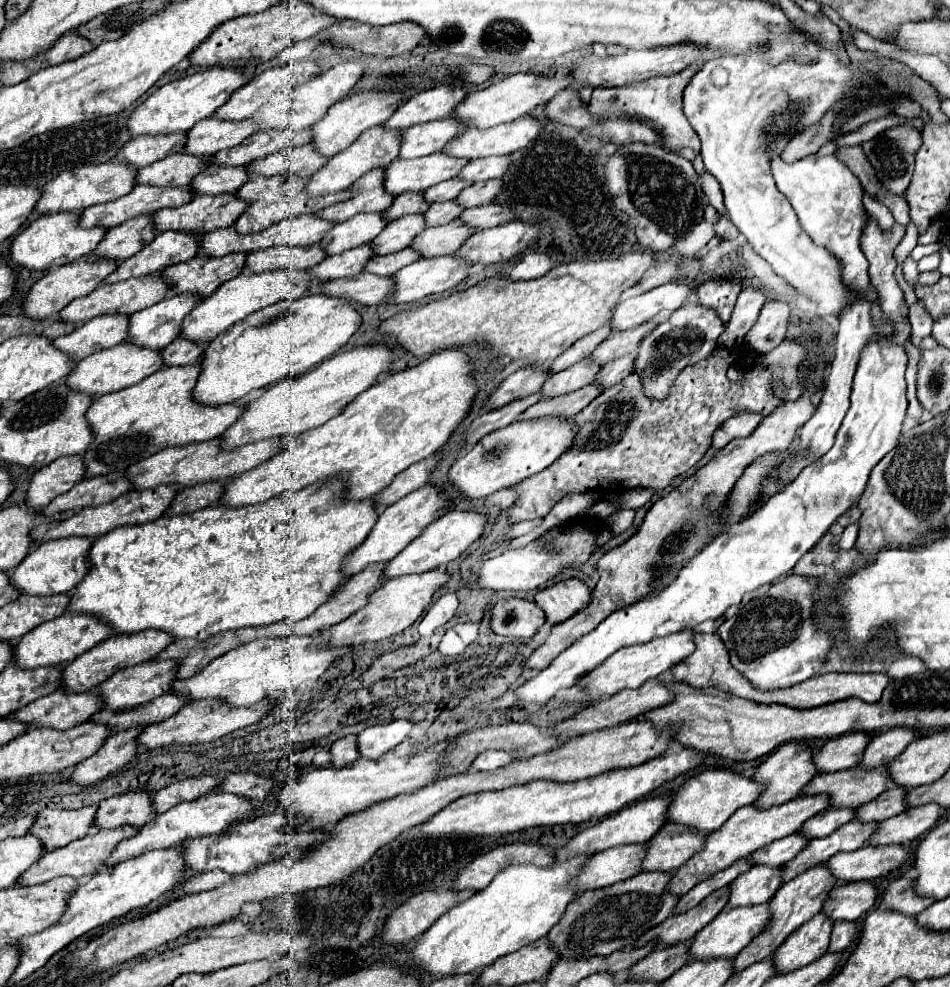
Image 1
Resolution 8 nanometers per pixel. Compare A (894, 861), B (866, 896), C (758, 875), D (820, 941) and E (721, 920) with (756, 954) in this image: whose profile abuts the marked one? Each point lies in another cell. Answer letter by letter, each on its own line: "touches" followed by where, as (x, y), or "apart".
A: touches (830, 873)
B: touches (825, 898)
C: touches (774, 894)
D: touches (795, 931)
E: touches (756, 934)

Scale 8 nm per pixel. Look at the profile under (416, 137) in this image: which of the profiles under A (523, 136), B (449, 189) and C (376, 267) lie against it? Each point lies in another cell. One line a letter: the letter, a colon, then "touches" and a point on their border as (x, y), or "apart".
A: touches (452, 138)
B: apart
C: apart

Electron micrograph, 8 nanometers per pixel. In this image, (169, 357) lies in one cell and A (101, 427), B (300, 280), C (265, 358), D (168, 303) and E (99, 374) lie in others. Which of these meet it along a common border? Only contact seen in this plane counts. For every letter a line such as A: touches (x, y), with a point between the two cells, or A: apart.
A: touches (180, 366)
B: touches (191, 341)
C: touches (201, 354)
D: touches (168, 344)
E: touches (161, 358)

